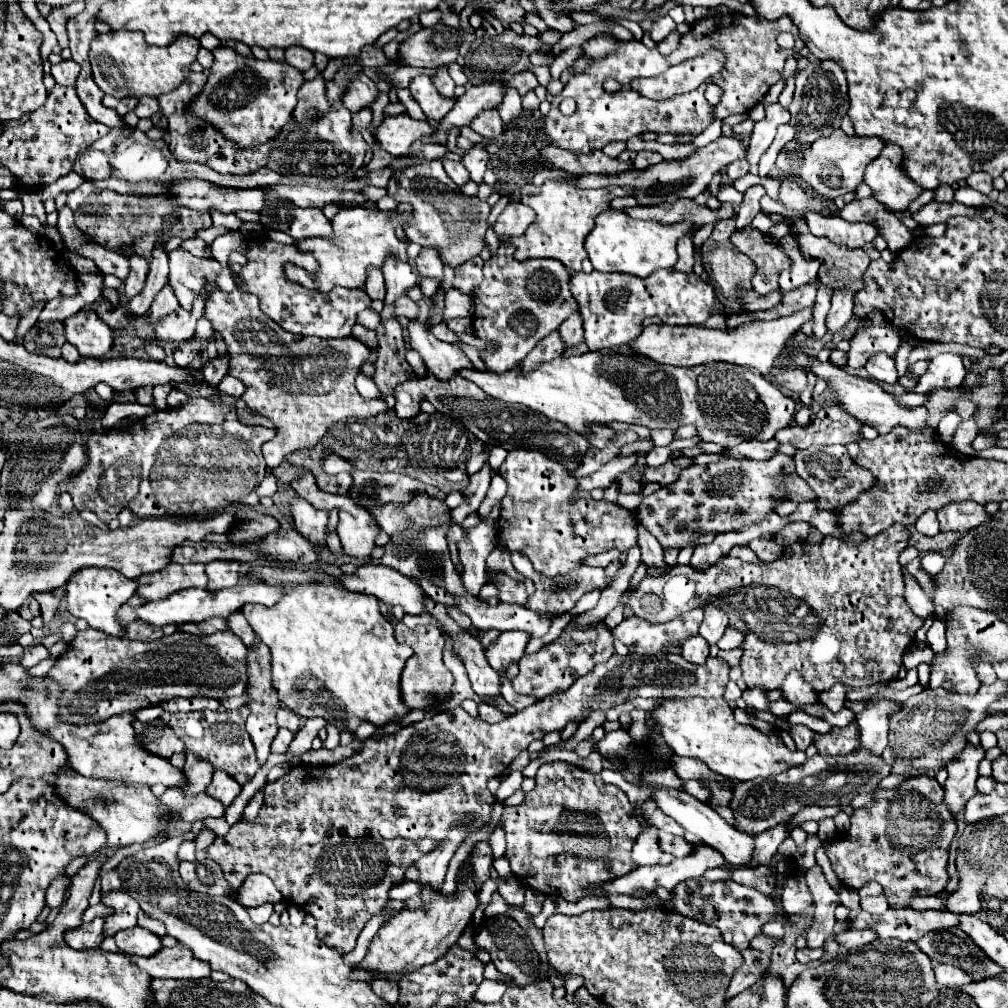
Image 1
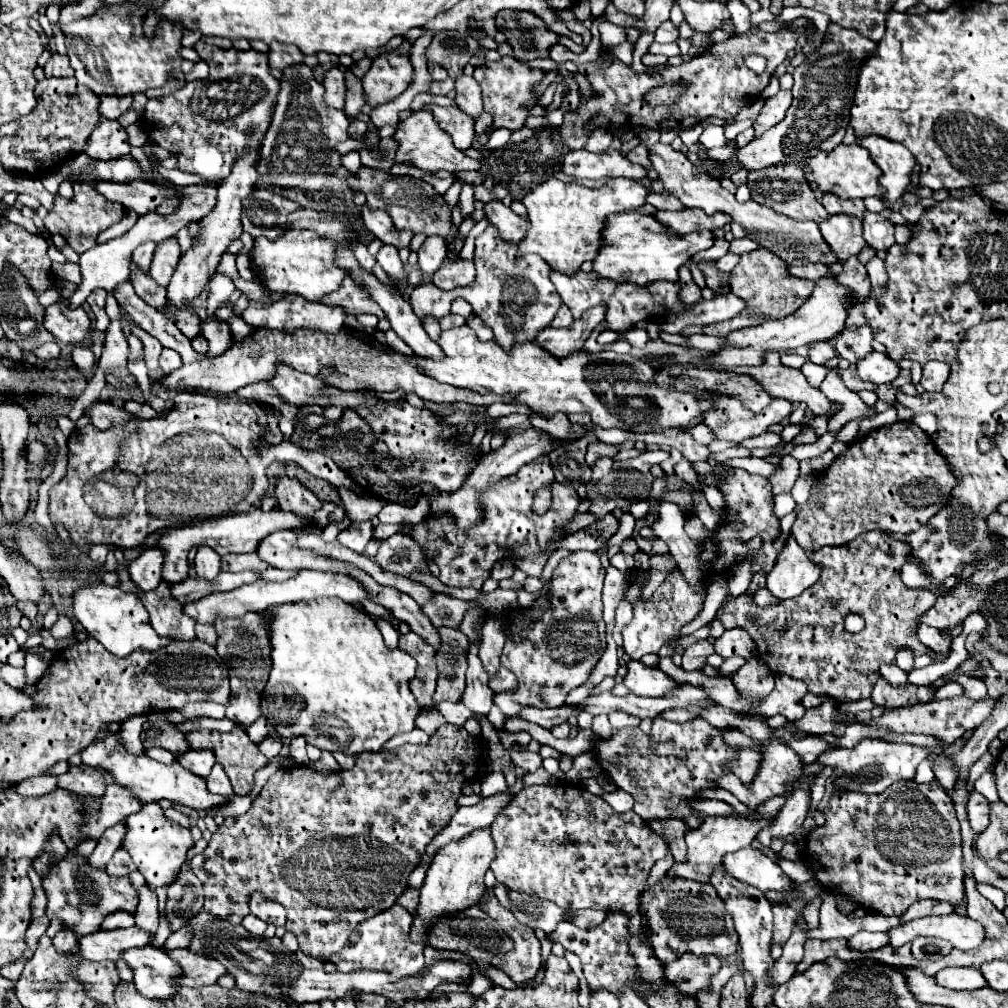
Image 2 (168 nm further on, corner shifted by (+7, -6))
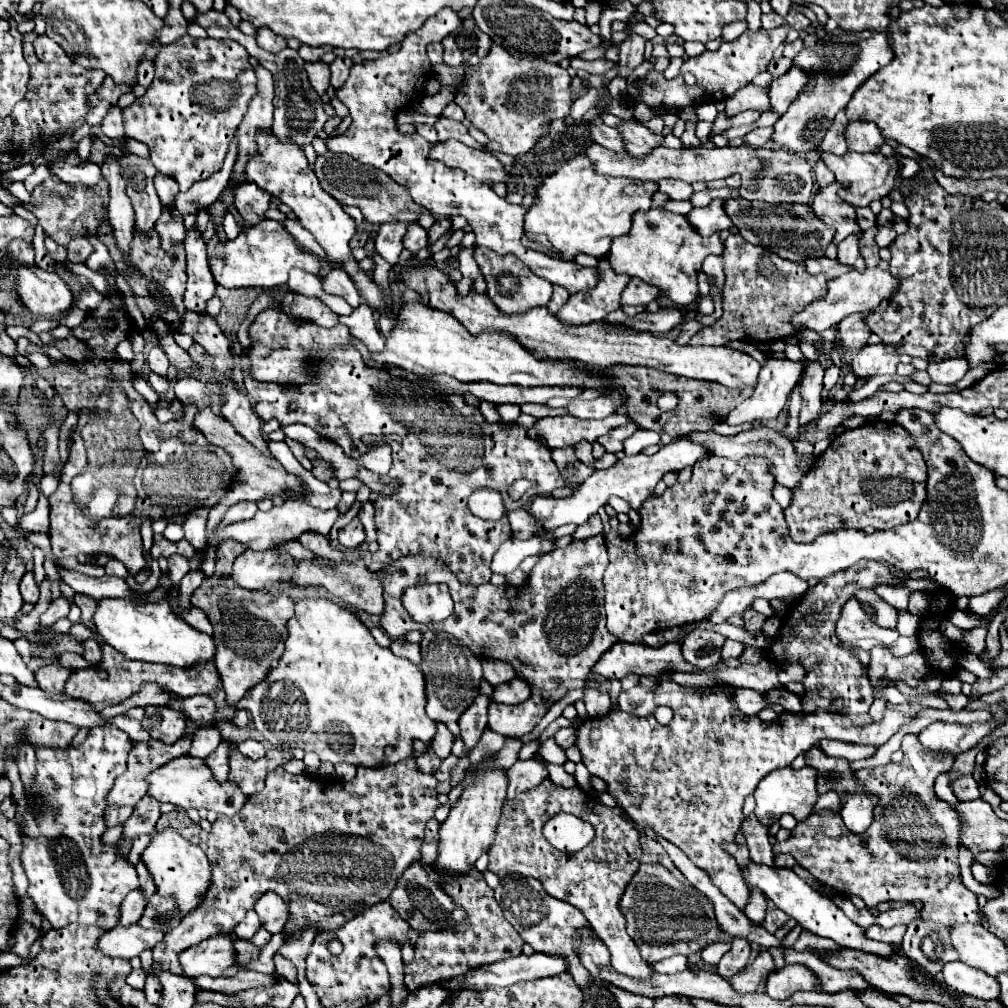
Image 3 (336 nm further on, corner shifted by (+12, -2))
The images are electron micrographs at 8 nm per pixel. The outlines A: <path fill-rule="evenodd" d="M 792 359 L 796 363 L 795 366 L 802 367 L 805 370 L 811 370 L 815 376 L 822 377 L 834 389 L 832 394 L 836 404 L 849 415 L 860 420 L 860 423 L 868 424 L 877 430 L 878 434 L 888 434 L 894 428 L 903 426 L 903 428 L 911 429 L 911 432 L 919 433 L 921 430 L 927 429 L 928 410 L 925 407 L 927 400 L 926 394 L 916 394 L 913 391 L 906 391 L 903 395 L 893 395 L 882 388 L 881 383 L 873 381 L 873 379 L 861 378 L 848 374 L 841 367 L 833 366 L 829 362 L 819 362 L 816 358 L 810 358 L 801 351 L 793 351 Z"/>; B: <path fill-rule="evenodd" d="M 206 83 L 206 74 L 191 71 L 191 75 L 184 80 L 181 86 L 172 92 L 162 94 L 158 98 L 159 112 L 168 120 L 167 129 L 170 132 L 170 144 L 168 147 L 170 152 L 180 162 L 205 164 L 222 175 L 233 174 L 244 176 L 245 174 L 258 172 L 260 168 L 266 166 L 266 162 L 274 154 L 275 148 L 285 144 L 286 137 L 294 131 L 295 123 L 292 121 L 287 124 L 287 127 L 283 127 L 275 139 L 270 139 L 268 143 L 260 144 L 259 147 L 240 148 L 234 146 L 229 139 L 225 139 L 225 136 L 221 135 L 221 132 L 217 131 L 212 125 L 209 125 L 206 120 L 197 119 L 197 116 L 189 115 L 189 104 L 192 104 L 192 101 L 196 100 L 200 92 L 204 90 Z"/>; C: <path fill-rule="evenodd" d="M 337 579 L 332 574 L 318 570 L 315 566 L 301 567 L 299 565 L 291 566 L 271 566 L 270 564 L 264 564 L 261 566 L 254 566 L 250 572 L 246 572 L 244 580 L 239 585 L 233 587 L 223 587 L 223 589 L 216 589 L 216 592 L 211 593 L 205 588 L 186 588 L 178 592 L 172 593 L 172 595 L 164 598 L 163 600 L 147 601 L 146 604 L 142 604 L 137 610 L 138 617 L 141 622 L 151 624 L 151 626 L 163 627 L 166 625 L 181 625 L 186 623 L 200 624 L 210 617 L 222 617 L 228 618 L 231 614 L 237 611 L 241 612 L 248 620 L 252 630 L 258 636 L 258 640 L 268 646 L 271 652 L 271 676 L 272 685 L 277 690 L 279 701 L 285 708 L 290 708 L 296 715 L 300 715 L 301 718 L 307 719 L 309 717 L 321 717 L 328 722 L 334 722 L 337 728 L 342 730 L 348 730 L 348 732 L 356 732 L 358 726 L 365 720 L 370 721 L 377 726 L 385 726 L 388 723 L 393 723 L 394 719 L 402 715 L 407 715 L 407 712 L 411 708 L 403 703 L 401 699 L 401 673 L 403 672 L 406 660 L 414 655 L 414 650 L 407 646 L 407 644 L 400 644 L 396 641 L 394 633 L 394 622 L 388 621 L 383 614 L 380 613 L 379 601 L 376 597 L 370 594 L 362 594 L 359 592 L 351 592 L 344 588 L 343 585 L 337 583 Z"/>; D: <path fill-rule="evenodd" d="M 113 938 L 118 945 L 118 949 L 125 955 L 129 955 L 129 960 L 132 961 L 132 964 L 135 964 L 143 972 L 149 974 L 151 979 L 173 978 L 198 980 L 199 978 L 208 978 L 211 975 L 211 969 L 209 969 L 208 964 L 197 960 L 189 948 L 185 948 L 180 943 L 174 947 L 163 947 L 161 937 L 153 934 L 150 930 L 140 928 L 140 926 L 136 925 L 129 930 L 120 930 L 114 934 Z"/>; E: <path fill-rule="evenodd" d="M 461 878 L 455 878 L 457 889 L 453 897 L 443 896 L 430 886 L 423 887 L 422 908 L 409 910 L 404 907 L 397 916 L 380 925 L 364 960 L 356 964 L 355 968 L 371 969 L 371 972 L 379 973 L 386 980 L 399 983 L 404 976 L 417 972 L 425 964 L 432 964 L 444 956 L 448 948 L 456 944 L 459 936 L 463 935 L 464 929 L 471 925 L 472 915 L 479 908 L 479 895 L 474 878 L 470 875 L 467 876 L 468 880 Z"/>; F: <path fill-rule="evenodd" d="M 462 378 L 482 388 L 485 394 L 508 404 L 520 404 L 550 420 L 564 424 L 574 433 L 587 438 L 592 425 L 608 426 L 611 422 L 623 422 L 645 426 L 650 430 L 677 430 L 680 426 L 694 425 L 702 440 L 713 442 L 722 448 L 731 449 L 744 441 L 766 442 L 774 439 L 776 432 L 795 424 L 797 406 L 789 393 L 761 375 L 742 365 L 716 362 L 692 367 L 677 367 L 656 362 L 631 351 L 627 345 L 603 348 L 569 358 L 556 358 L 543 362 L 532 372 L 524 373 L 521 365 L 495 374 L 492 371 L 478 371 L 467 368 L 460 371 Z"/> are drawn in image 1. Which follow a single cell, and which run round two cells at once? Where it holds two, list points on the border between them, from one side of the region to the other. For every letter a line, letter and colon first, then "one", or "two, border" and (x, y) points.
A: two, border (897, 395), (896, 399), (901, 405), (924, 405)
B: one
C: two, border (245, 581), (270, 584), (277, 587), (281, 594), (272, 604), (247, 602), (238, 610)
D: two, border (162, 947), (149, 956), (129, 955)
E: one
F: one

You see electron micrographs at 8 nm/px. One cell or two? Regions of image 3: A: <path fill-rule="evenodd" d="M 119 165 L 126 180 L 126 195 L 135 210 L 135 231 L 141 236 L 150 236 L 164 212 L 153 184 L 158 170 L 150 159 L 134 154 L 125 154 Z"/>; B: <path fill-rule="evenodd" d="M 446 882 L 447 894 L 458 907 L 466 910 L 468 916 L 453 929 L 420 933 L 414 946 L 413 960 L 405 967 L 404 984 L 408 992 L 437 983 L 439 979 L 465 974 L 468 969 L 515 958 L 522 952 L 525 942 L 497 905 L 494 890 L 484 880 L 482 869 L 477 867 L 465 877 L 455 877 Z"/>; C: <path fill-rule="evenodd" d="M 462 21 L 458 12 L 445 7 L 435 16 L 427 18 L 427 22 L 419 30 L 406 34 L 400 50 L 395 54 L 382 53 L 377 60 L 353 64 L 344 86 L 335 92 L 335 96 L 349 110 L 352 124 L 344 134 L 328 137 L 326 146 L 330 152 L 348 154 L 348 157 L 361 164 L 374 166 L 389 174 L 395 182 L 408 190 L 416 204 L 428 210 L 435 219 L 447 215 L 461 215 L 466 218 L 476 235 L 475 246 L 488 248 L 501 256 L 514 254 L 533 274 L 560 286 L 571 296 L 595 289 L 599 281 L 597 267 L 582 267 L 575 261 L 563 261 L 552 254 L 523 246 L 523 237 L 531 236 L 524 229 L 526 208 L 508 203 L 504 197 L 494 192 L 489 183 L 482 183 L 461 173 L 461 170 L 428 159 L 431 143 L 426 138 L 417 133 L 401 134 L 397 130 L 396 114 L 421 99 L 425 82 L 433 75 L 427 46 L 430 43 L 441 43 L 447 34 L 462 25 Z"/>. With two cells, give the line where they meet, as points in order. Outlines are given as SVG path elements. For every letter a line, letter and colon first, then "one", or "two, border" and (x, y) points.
A: one
B: one
C: one

